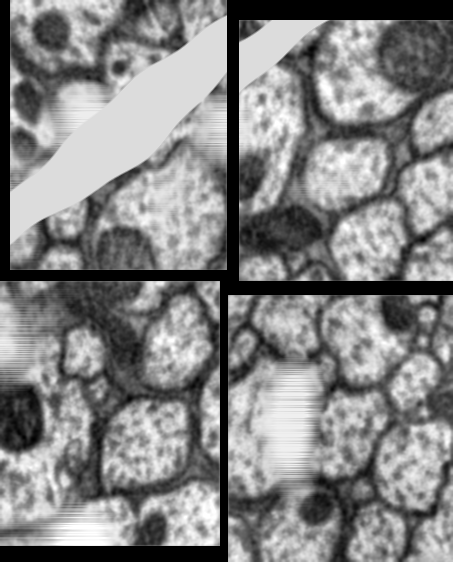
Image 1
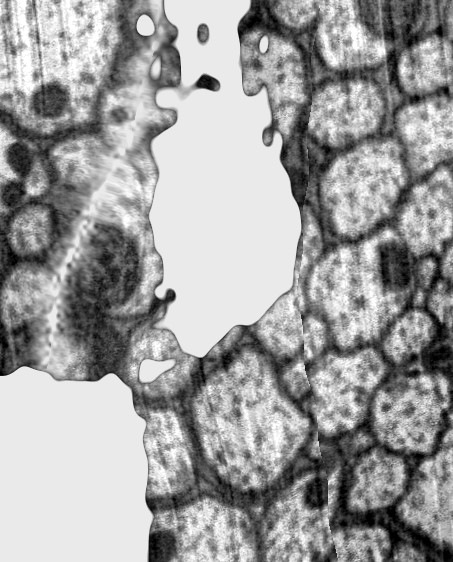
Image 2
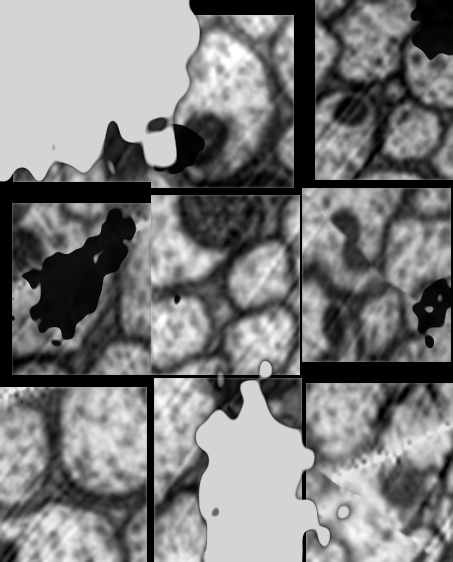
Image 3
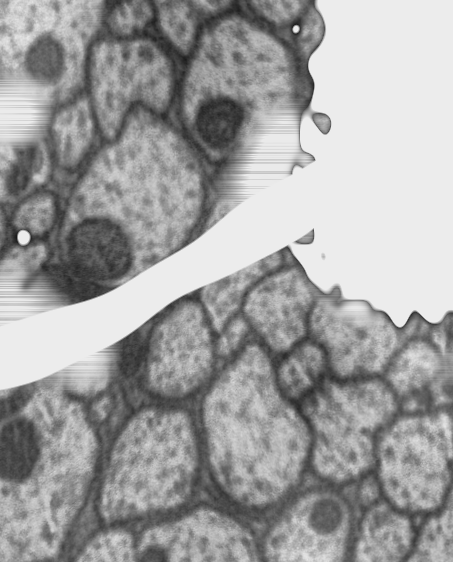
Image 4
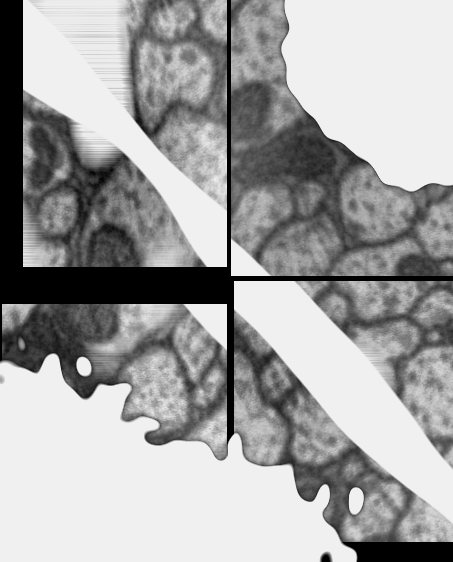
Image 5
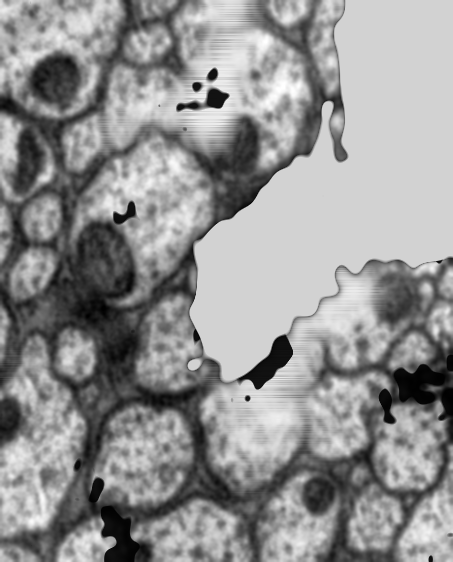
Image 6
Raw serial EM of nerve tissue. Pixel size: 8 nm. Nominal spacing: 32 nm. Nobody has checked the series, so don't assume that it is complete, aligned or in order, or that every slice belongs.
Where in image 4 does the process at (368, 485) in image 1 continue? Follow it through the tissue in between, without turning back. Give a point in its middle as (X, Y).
(369, 493)

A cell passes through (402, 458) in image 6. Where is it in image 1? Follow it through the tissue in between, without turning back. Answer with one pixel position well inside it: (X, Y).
(412, 459)

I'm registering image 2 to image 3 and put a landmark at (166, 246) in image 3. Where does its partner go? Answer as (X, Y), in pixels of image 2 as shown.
(346, 34)

